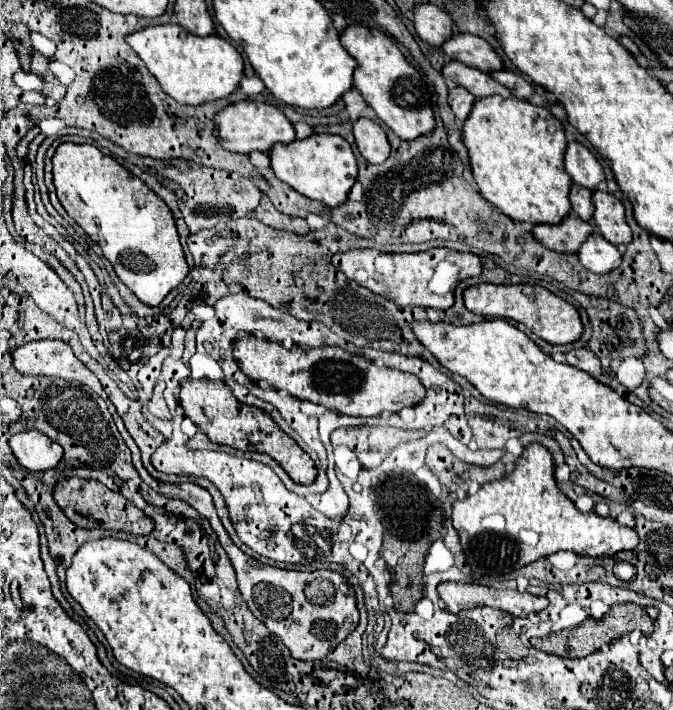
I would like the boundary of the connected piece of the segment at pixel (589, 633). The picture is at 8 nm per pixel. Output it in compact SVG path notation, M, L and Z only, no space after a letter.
M622 604L622 606L614 606L608 610L608 614L604 614L602 620L594 620L594 618L586 618L580 626L576 628L568 628L568 630L560 630L554 632L546 638L540 640L530 640L530 644L542 652L548 654L556 654L562 658L584 658L592 652L596 652L602 644L608 644L612 638L620 638L624 632L632 632L632 630L642 630L642 632L652 632L652 620L646 614L646 610L642 606L636 604Z

